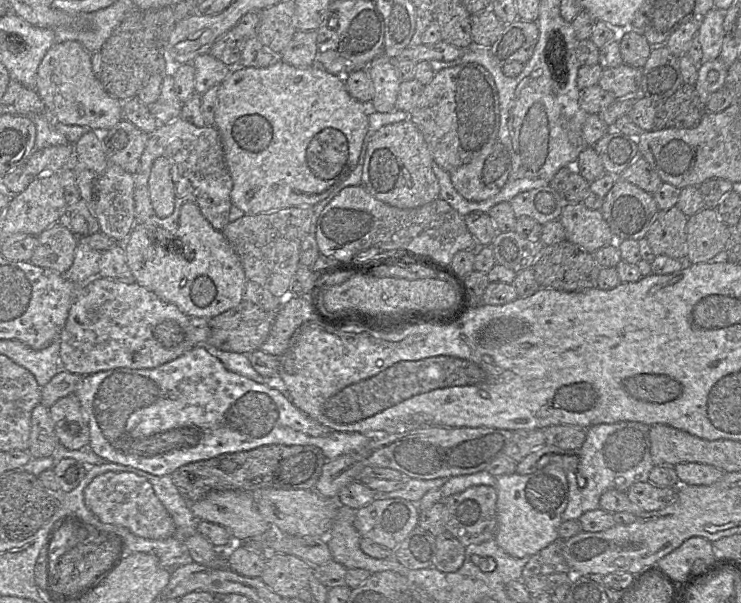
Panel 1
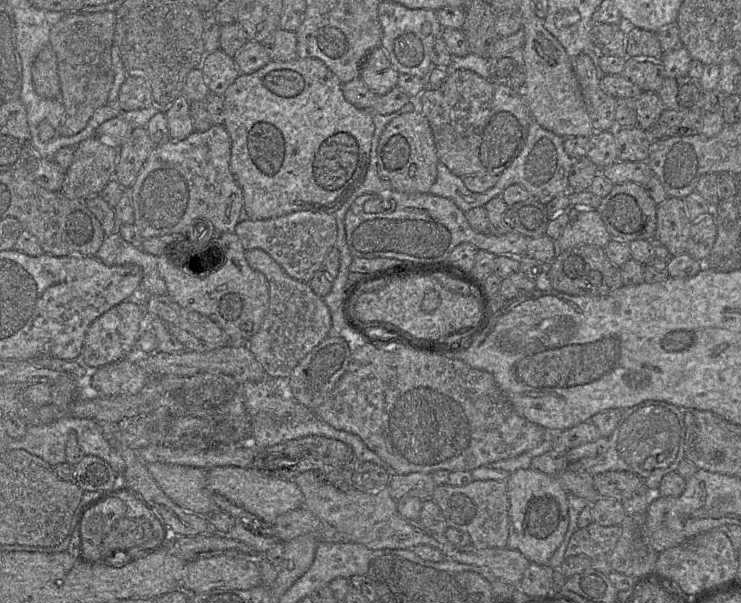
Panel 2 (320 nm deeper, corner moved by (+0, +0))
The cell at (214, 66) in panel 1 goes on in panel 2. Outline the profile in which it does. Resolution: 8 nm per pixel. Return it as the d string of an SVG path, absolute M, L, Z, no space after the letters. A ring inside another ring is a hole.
M220 49L206 53L200 69L206 78L210 93L218 96L223 96L240 74L234 58Z

